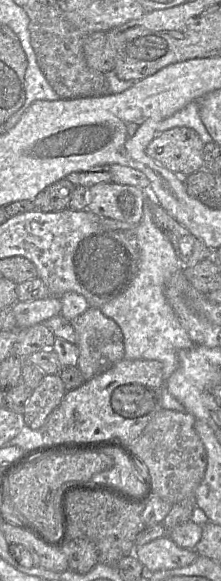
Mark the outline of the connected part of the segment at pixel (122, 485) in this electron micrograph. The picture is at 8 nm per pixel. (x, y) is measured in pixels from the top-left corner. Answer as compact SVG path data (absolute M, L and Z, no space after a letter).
M125 453L115 454L113 467L93 475L89 481L130 496L140 497L145 494L144 485L138 480Z

